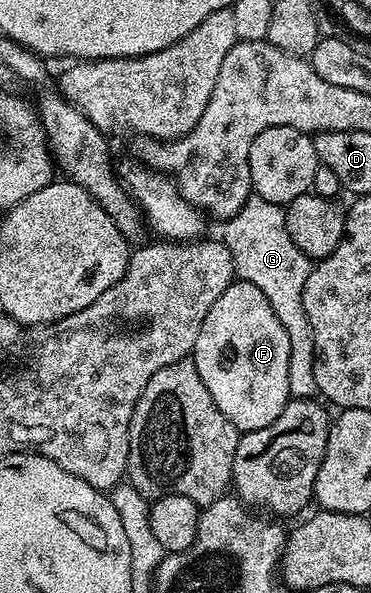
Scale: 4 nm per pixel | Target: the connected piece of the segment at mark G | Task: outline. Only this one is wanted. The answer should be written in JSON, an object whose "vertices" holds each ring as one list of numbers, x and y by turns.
{"vertices":[[251,195,244,207,240,207,238,214,225,222,224,229,226,246,234,252,237,280,260,287,272,311,276,311,276,319,280,319,284,331,288,331,288,383,291,398,313,398,318,393,314,370,314,340,308,315,304,311,304,287,308,283,312,261,304,255,304,251,300,251,300,247,296,247,296,243,292,243,292,235,288,235,286,226,285,208,266,201,263,197]]}

